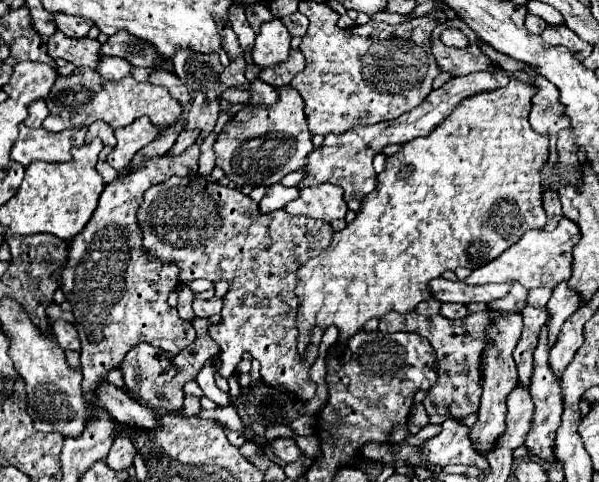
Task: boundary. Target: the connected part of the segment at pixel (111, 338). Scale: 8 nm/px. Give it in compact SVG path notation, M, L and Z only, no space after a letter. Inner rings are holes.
M193 144L179 157L165 155L145 159L145 165L131 173L129 179L107 183L91 221L69 247L69 261L61 285L79 323L83 391L89 403L93 403L95 385L103 381L103 375L109 369L119 367L125 351L133 345L147 341L173 357L195 341L193 325L183 321L167 303L169 291L179 287L177 267L149 259L149 253L141 245L141 231L135 213L143 201L143 193L151 185L157 185L171 175L195 175L199 156L199 145Z

